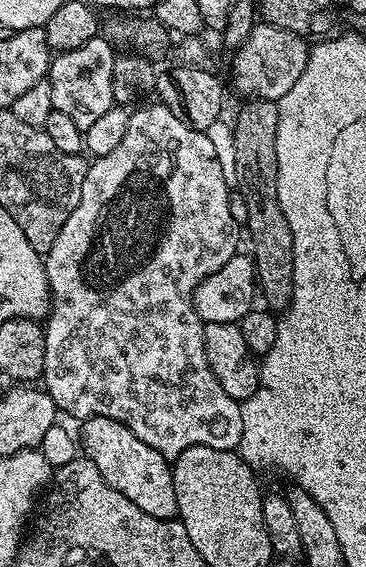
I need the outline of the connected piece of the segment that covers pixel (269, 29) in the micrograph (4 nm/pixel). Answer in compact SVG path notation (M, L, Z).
M269 21L256 22L249 37L238 49L239 72L235 75L235 87L243 97L274 99L278 101L297 85L297 77L305 73L311 56L309 43L300 32L277 29Z

